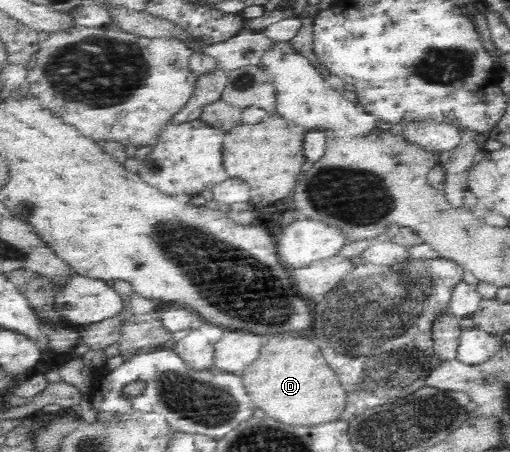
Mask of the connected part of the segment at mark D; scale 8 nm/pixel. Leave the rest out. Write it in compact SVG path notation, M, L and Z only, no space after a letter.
M267 334L263 336L261 356L253 362L242 381L251 402L267 416L295 426L313 426L339 420L347 401L347 391L341 386L339 376L325 362L317 344L303 334Z

